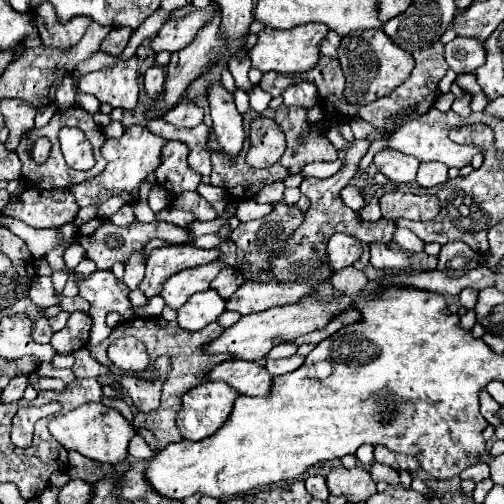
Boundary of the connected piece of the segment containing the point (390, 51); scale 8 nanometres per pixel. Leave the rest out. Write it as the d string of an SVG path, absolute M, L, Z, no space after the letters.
M383 30L369 32L353 32L353 36L345 36L339 46L339 62L345 74L345 100L355 106L371 104L383 96L389 96L399 84L403 84L415 66L415 60L409 52L397 48Z

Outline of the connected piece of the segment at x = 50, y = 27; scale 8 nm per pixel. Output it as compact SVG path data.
M43 2L35 8L35 24L45 46L69 50L73 44L77 44L77 40L81 40L91 20L87 16L75 16L73 20L61 24L53 4Z

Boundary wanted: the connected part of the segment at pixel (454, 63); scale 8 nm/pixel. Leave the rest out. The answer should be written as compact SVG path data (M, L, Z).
M457 36L445 44L445 60L457 74L475 72L481 64L485 64L483 42L479 38Z

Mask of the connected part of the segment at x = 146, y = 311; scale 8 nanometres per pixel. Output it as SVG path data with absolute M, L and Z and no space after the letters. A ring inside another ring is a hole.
M153 296L151 300L147 300L145 306L135 308L135 316L137 318L155 318L161 314L163 308L165 308L165 302L161 300L161 296Z

